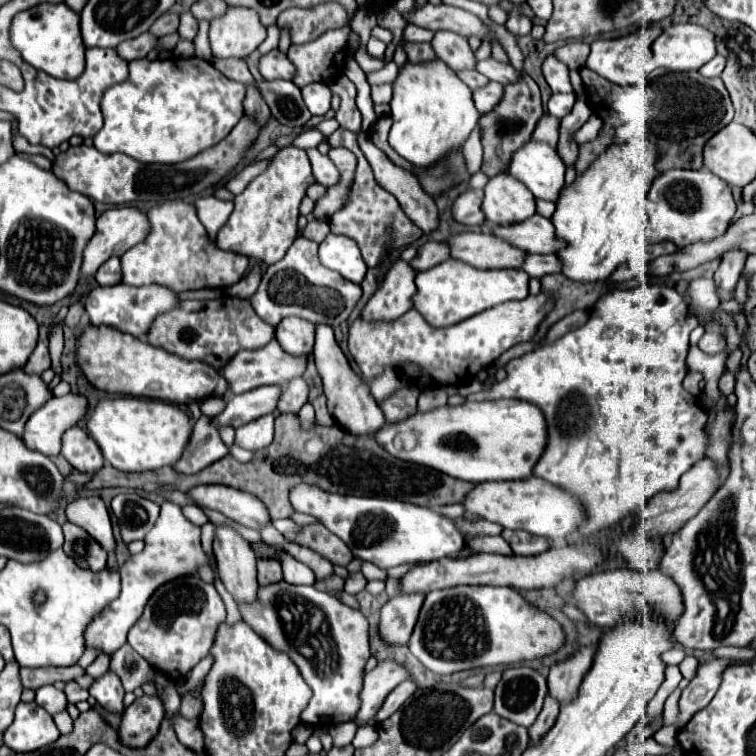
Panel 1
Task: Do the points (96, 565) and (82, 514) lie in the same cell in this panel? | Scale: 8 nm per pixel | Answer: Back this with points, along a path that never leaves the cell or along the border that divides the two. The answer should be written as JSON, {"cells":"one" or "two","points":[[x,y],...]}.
{"cells":"two","points":[[67,521],[83,528],[107,553]]}

